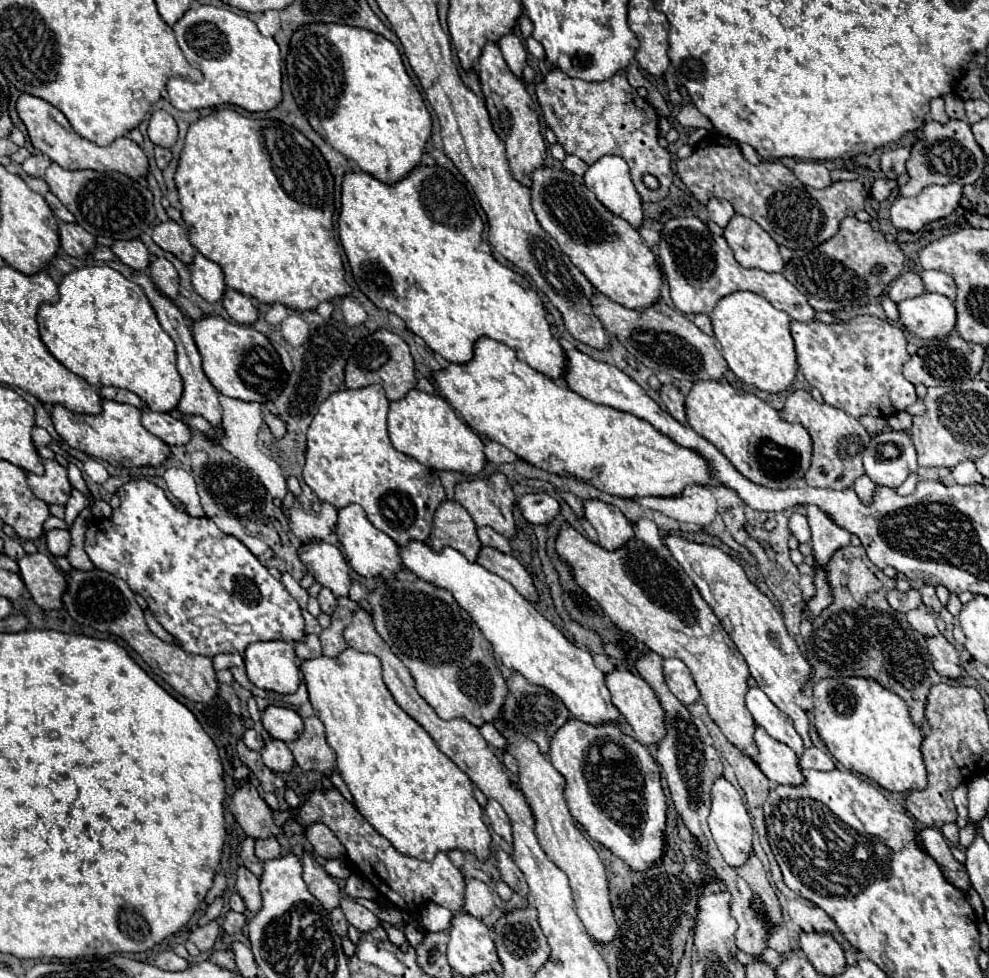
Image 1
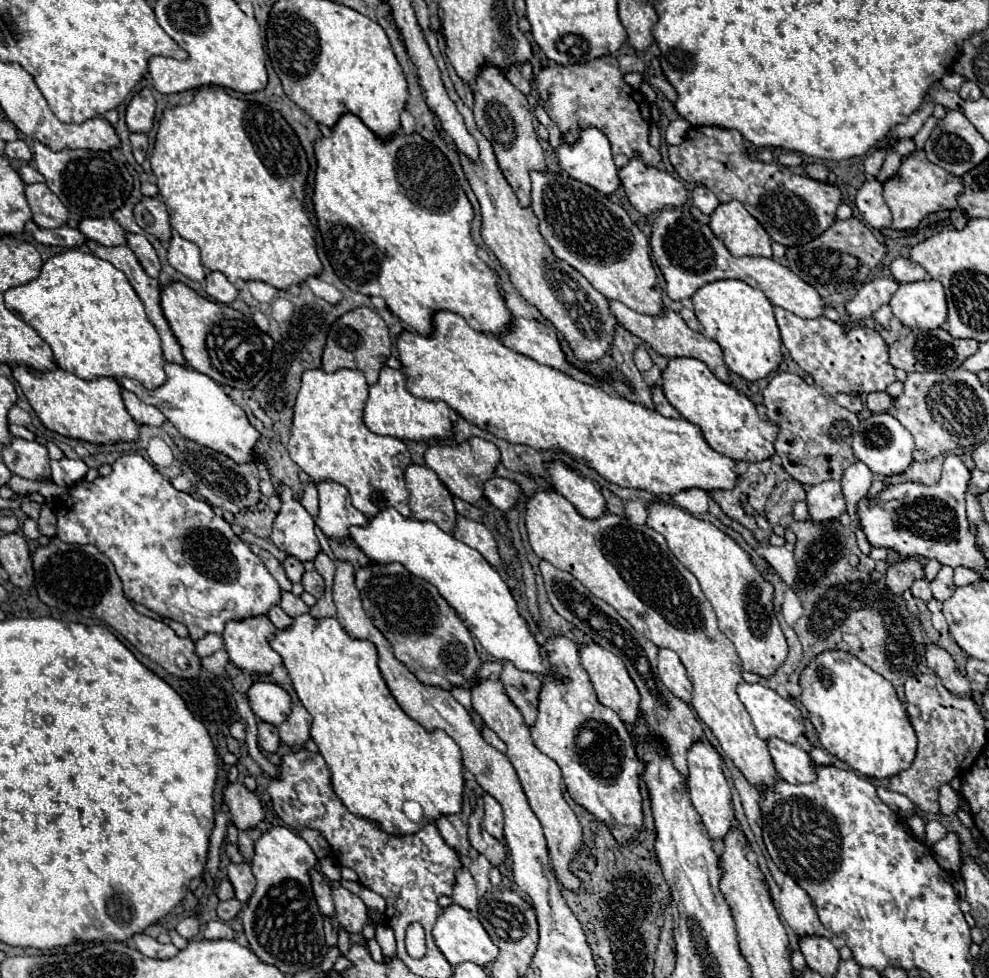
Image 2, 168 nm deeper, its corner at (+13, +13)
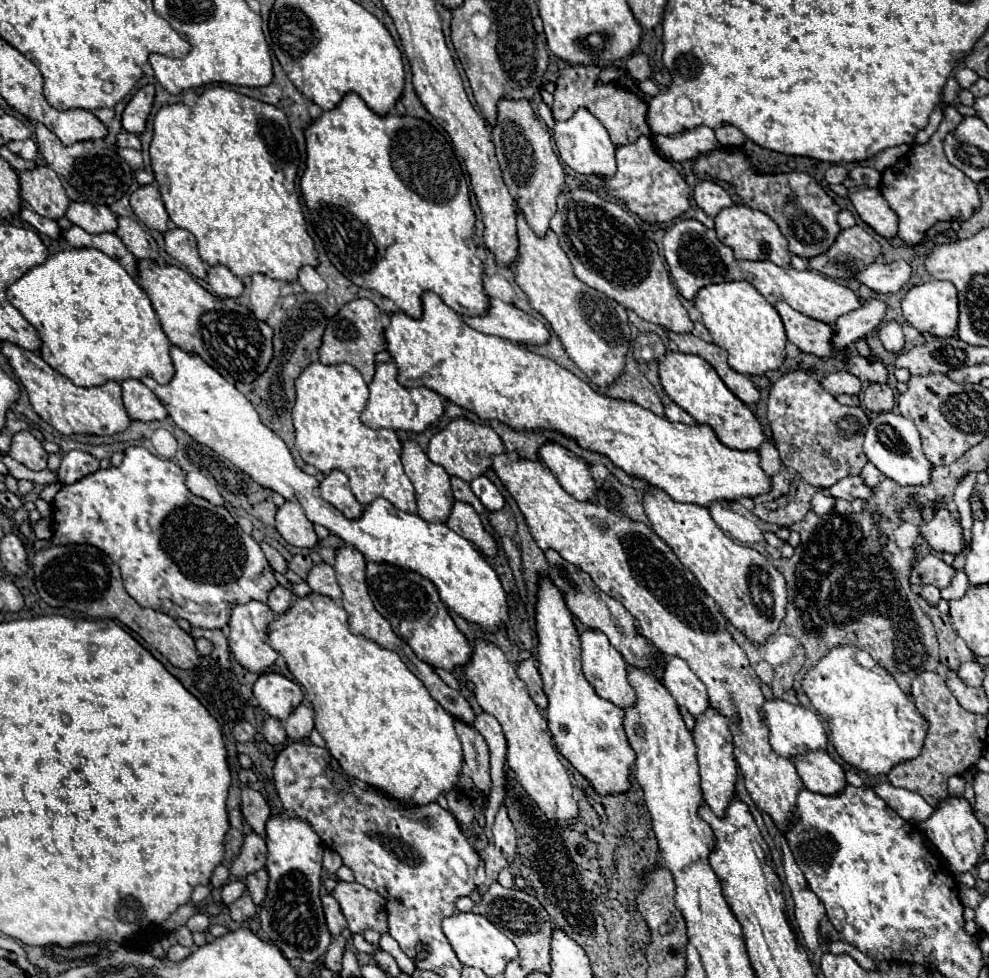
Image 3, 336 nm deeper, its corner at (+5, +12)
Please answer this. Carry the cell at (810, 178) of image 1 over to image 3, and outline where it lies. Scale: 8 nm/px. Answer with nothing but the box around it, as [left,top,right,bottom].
[826,164,848,184]

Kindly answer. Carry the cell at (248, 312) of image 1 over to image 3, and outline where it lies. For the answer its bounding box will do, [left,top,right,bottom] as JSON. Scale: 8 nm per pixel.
[206,266,244,298]

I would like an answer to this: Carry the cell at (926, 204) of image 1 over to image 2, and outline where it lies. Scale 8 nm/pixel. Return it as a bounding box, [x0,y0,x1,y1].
[884,151,962,229]

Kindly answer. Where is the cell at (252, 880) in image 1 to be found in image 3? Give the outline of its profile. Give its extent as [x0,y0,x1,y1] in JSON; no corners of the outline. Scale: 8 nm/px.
[246,870,268,904]

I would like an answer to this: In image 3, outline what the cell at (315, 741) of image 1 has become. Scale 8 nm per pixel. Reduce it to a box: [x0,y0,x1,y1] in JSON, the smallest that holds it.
[284,702,314,740]

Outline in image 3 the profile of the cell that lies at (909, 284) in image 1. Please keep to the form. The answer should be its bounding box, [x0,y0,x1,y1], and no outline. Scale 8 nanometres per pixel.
[832,300,886,350]

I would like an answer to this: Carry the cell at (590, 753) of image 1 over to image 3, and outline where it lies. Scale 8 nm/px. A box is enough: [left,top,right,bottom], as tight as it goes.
[536,578,636,792]

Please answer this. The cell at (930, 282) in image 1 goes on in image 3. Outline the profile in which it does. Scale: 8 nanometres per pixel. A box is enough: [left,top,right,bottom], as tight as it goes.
[856,260,910,294]

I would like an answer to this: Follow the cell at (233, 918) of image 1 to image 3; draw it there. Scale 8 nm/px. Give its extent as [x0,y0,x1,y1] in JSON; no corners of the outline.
[228,892,256,922]

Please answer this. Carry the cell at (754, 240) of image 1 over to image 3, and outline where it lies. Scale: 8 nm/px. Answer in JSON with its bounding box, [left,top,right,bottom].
[714,206,792,266]

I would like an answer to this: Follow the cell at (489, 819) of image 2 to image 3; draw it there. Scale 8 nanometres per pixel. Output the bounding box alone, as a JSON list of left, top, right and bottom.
[492,806,516,860]

